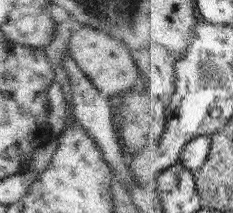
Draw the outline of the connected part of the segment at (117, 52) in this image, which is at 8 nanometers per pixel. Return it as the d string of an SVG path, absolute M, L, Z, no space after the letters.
M74 20L71 23L71 36L68 43L69 54L77 61L80 69L99 89L112 96L121 96L140 82L139 69L131 54L131 49L110 33L88 27Z

